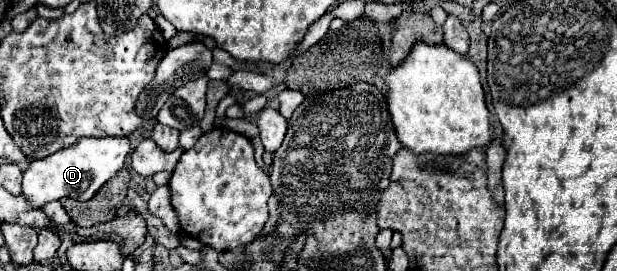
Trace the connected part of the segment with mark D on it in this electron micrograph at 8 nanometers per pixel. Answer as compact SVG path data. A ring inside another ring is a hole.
M127 137L79 139L75 147L61 149L41 161L31 161L29 167L23 171L23 195L27 195L33 205L45 205L63 197L89 201L99 191L99 187L123 167L129 153L131 143Z

